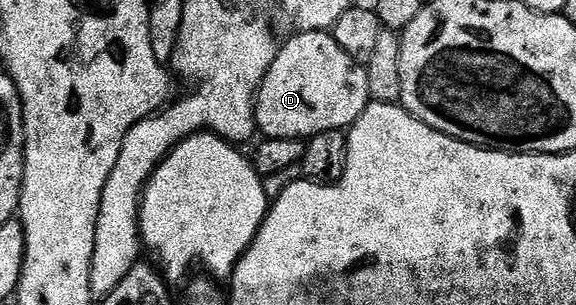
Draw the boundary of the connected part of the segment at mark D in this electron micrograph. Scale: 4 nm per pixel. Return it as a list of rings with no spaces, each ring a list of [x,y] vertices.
[[[305,30],[292,33],[292,35],[292,38],[288,42],[284,41],[280,45],[277,56],[269,68],[269,72],[265,72],[263,83],[259,86],[259,93],[255,96],[255,124],[258,133],[263,138],[302,138],[306,140],[317,136],[321,132],[329,132],[330,130],[346,131],[365,112],[365,108],[372,101],[372,96],[369,92],[369,76],[367,75],[366,65],[360,59],[349,56],[349,52],[345,52],[345,48],[341,48],[341,44],[337,44],[335,37],[326,30]]]

